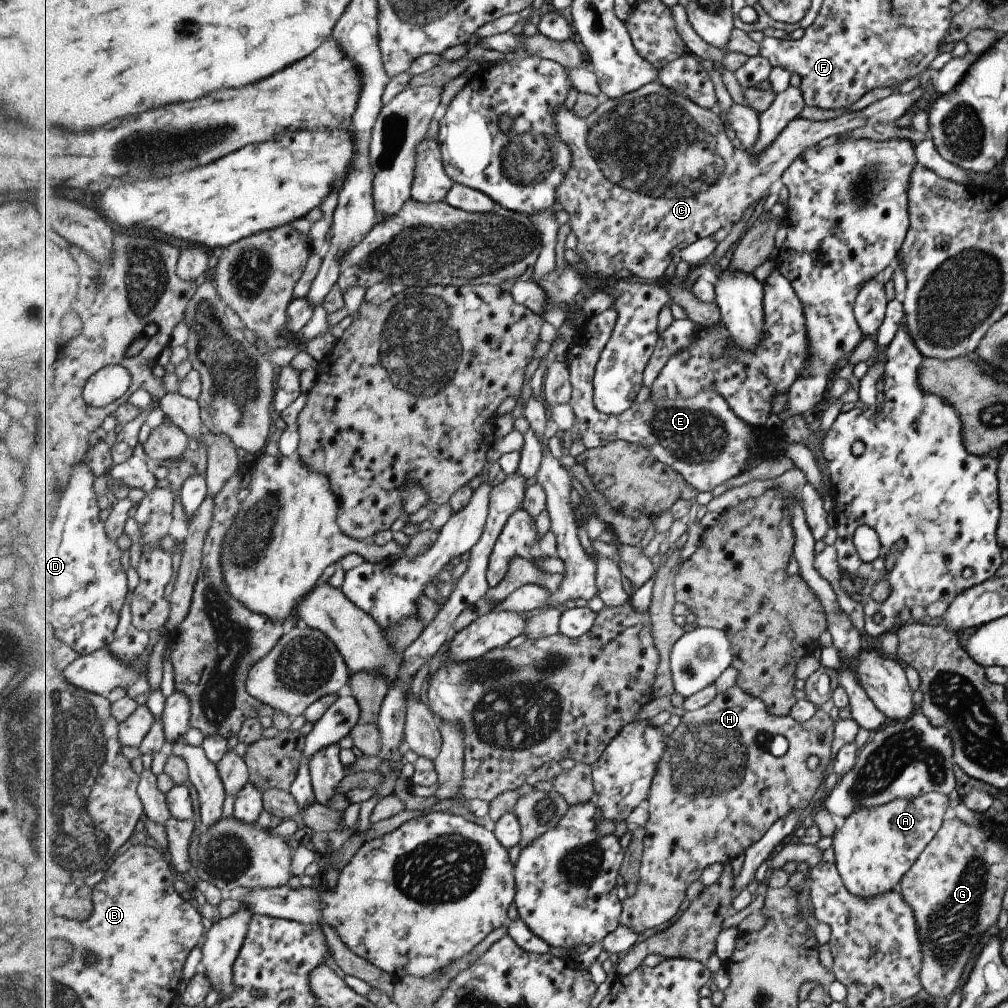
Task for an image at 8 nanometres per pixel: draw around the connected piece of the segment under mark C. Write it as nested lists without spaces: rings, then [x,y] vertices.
[[[659,80],[619,98],[609,98],[588,117],[580,117],[563,105],[557,114],[558,135],[571,147],[573,164],[566,180],[558,186],[558,202],[569,214],[570,226],[578,236],[575,252],[586,264],[581,274],[590,283],[598,279],[609,281],[616,279],[617,274],[626,268],[636,280],[659,282],[665,279],[665,270],[677,254],[717,230],[729,229],[741,222],[745,212],[767,196],[769,188],[777,180],[782,180],[786,170],[805,150],[829,136],[841,137],[865,125],[894,124],[921,91],[920,86],[907,95],[895,91],[861,110],[849,111],[824,121],[814,121],[801,115],[792,120],[760,155],[733,146],[725,134],[726,123],[716,110],[699,106],[693,99],[677,94]]]

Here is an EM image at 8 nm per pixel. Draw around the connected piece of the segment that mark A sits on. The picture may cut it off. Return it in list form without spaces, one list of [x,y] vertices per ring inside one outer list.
[[[925,793],[914,797],[896,798],[874,807],[855,809],[843,820],[841,828],[832,833],[830,849],[834,852],[835,866],[838,867],[846,889],[856,897],[874,897],[897,889],[900,878],[907,872],[913,861],[920,856],[925,845],[935,836],[945,815],[949,814],[953,800],[943,793]]]

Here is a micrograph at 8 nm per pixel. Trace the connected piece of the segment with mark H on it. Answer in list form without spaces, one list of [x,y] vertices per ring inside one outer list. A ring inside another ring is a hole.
[[[739,685],[729,688],[725,692],[720,692],[707,706],[700,708],[696,711],[689,711],[681,717],[680,723],[674,728],[670,734],[670,739],[666,748],[666,753],[663,755],[658,774],[655,775],[654,784],[651,785],[648,807],[650,810],[650,819],[646,826],[647,836],[644,840],[644,855],[642,858],[642,865],[640,868],[640,881],[639,888],[633,897],[627,896],[623,900],[623,912],[621,917],[621,924],[633,927],[638,933],[645,932],[649,928],[657,928],[665,922],[669,922],[681,908],[681,904],[685,902],[687,890],[691,886],[691,882],[699,882],[703,876],[703,868],[711,866],[713,862],[719,862],[727,865],[731,860],[735,860],[739,854],[745,854],[746,850],[753,846],[757,841],[761,841],[767,831],[777,822],[780,818],[787,816],[794,809],[804,808],[815,790],[819,788],[819,784],[824,780],[825,766],[829,764],[829,756],[831,756],[830,744],[833,735],[833,721],[827,713],[821,709],[816,711],[805,722],[795,720],[790,714],[785,716],[777,716],[770,712],[766,702],[762,698],[749,694],[744,691]],[[783,735],[788,741],[788,750],[780,757],[773,756],[767,748],[767,743],[771,741],[774,736]],[[809,756],[817,756],[818,764],[815,770],[809,770],[805,765],[805,760]]]

